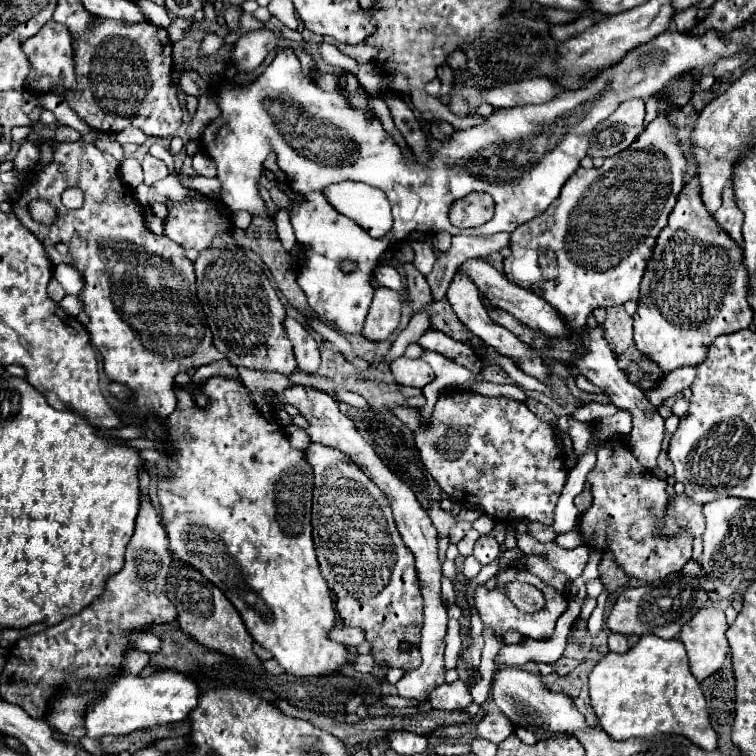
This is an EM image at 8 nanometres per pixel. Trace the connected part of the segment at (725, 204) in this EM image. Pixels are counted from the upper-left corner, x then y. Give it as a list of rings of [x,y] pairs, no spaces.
[[[732,185],[722,191],[722,207],[714,213],[714,219],[720,229],[742,245],[742,213],[736,209],[736,201],[732,199]]]

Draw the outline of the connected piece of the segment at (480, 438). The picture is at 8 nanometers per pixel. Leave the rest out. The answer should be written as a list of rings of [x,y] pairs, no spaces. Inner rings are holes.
[[[474,391],[442,393],[436,405],[432,407],[426,427],[420,425],[420,407],[390,407],[390,411],[412,429],[414,443],[420,451],[420,459],[450,499],[468,507],[482,509],[492,519],[500,521],[526,519],[540,521],[544,525],[554,523],[554,507],[562,493],[562,487],[566,485],[568,473],[564,469],[562,451],[554,437],[554,427],[550,423],[540,421],[526,407],[526,403],[508,397],[484,397]]]

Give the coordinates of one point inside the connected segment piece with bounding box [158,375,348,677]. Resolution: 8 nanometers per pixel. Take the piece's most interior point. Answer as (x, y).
(238, 508)

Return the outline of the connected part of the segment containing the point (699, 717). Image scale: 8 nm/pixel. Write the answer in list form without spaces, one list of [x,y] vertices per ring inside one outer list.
[[[644,635],[640,641],[624,655],[608,653],[588,675],[588,693],[590,705],[596,713],[598,725],[608,733],[614,741],[626,741],[630,737],[654,737],[660,733],[684,735],[700,749],[712,751],[716,749],[716,733],[710,727],[710,717],[706,711],[706,699],[700,689],[700,683],[692,677],[688,667],[688,657],[684,645],[678,639],[660,639],[656,635]]]

